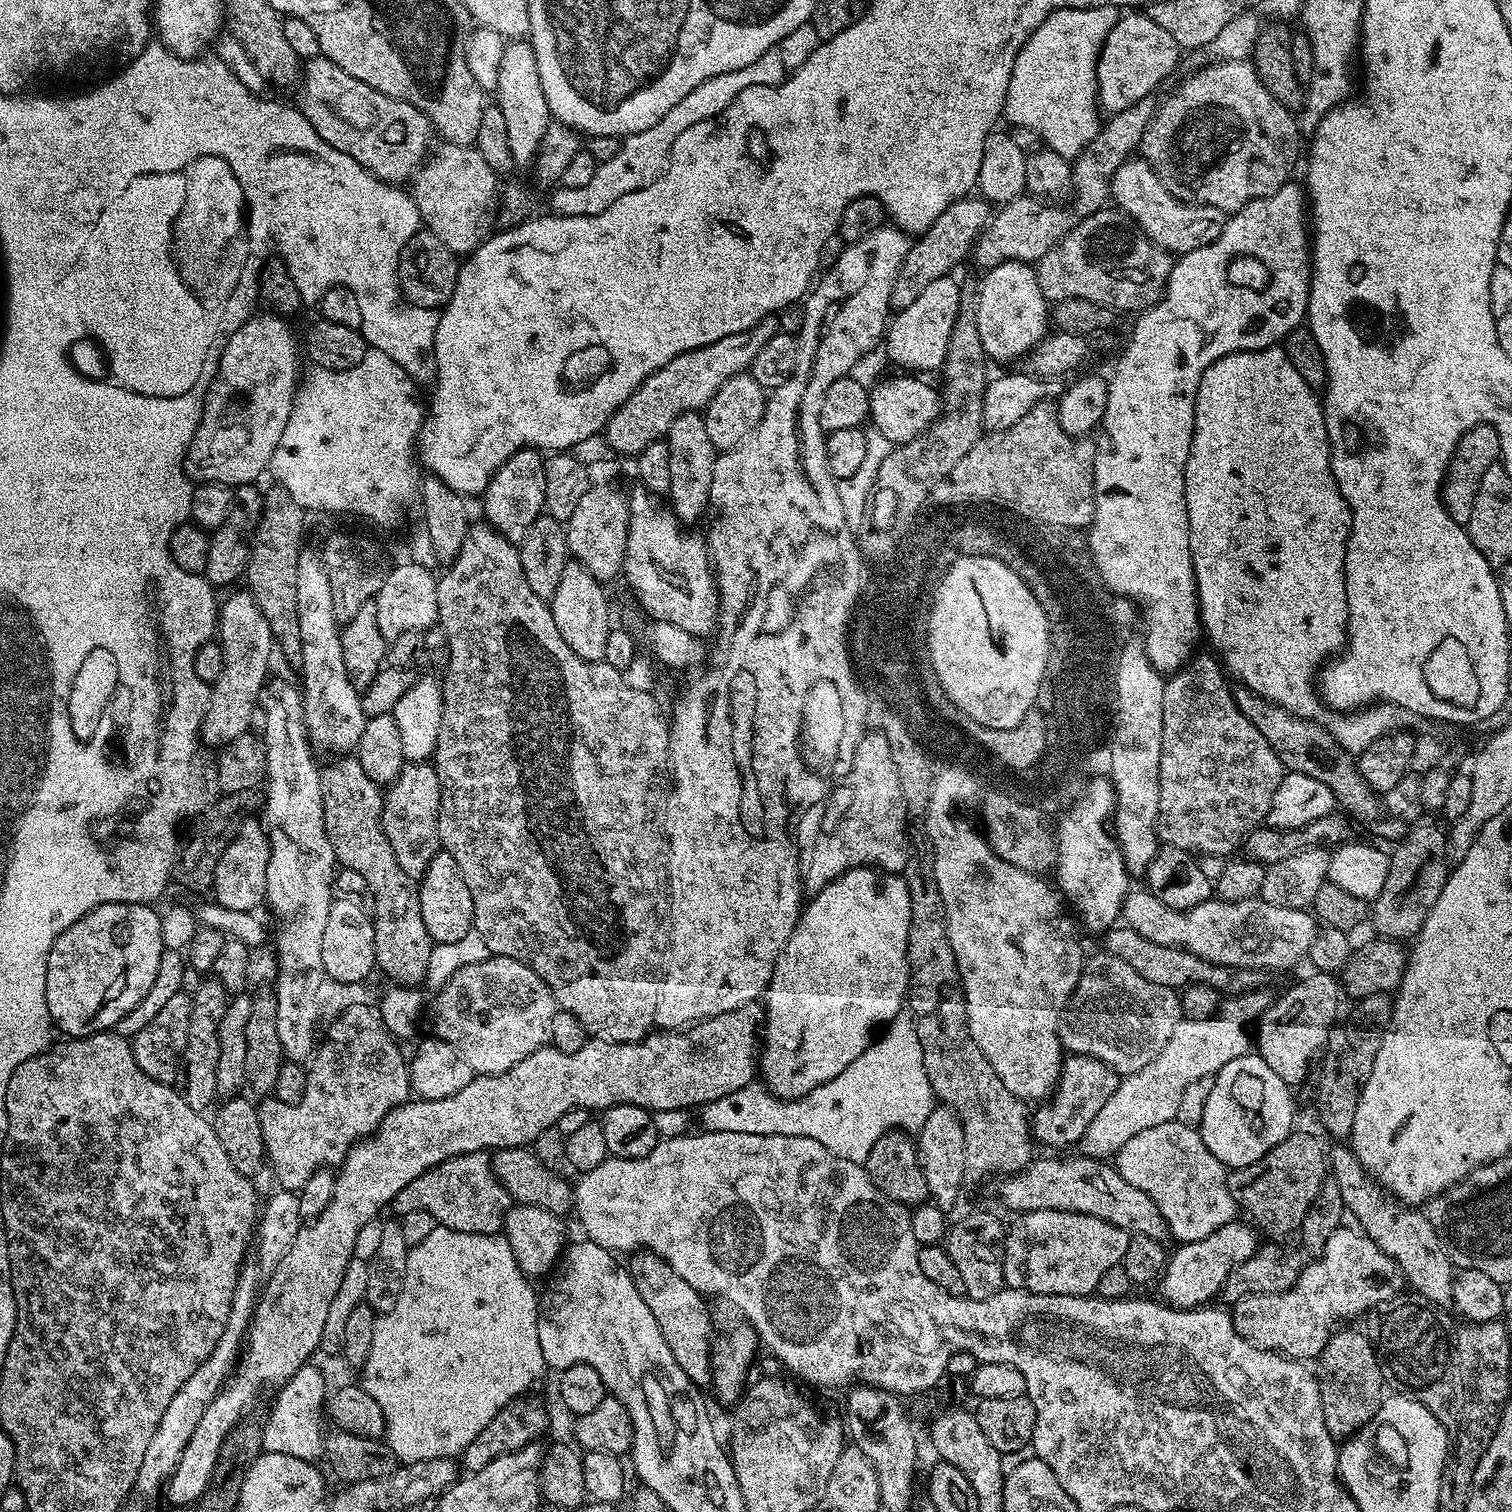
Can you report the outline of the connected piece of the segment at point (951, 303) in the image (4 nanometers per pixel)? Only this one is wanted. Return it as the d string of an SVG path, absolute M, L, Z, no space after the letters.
M949 274L938 278L938 282L930 282L930 286L926 286L924 293L915 302L910 302L910 306L899 309L891 317L882 348L888 351L889 358L900 367L897 369L912 374L928 374L924 372L943 369L946 346L950 346L950 330L954 330L962 295L960 284L954 277Z

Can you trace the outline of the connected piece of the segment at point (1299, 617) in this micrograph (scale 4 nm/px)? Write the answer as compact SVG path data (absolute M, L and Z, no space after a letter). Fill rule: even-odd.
M1264 346L1250 352L1235 352L1218 358L1204 371L1196 391L1196 417L1190 454L1184 467L1184 493L1190 550L1196 575L1196 599L1200 602L1200 623L1207 639L1208 636L1212 639L1211 647L1215 655L1222 661L1223 667L1233 677L1236 675L1240 679L1239 683L1254 695L1284 707L1302 719L1315 721L1322 709L1321 701L1314 691L1318 684L1318 673L1348 643L1344 563L1348 535L1352 532L1352 512L1348 509L1346 498L1342 498L1332 473L1332 449L1328 446L1321 397L1313 388L1306 386L1306 382L1302 382L1298 370L1290 366L1290 358L1286 358L1283 347Z

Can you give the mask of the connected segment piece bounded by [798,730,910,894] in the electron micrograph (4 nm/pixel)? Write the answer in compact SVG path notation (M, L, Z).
M865 731L854 750L849 768L852 769L848 777L837 788L835 785L831 789L830 797L823 805L820 828L799 833L800 878L805 893L820 892L851 868L875 866L900 874L909 867L908 832L904 823L909 823L910 817L902 798L898 769L892 761L890 746L886 746L883 731Z

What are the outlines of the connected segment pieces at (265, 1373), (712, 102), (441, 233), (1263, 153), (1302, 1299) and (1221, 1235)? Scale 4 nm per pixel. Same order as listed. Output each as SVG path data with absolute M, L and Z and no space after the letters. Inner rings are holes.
M753 1002L746 1006L738 1006L738 1010L730 1010L726 1014L712 1016L709 1020L701 1020L691 1025L687 1030L653 1031L651 1034L645 1036L643 1040L639 1040L633 1044L607 1044L605 1040L592 1038L589 1039L586 1046L582 1046L582 1050L574 1050L574 1054L562 1054L562 1050L545 1046L539 1048L534 1054L522 1058L522 1062L515 1064L508 1072L499 1072L493 1076L473 1075L470 1086L458 1090L458 1094L454 1094L450 1098L446 1098L445 1100L412 1098L400 1104L394 1110L390 1110L386 1114L384 1121L376 1127L376 1131L371 1136L365 1136L363 1140L357 1140L356 1145L349 1150L347 1158L343 1164L339 1165L338 1171L335 1173L336 1185L334 1186L334 1194L330 1199L329 1205L322 1210L319 1217L309 1219L298 1230L298 1238L294 1238L294 1246L290 1246L290 1250L286 1250L282 1262L278 1262L276 1269L263 1281L262 1291L255 1302L251 1323L248 1325L246 1331L246 1347L243 1349L242 1355L239 1357L238 1363L235 1365L234 1371L229 1375L224 1387L220 1389L219 1394L214 1398L214 1402L210 1402L210 1406L206 1406L206 1414L202 1414L202 1422L198 1422L198 1426L194 1430L194 1434L182 1454L182 1458L176 1464L174 1474L168 1479L166 1497L168 1496L169 1502L172 1504L185 1504L185 1506L195 1504L197 1498L203 1494L206 1486L212 1480L214 1466L218 1462L219 1448L222 1446L223 1440L231 1434L232 1428L251 1413L248 1411L259 1402L260 1395L263 1392L270 1391L269 1393L271 1393L273 1390L279 1390L288 1379L293 1378L295 1372L300 1367L313 1359L312 1355L317 1355L320 1339L322 1338L322 1330L326 1326L326 1314L330 1312L330 1302L334 1302L334 1294L338 1294L338 1286L342 1283L342 1274L346 1274L346 1266L354 1258L354 1242L358 1239L362 1226L366 1226L366 1222L377 1219L381 1215L380 1211L387 1204L389 1207L395 1201L396 1195L406 1186L410 1186L410 1182L414 1182L414 1178L418 1178L423 1172L428 1172L434 1166L438 1166L455 1156L465 1156L471 1152L488 1152L489 1150L499 1150L501 1148L522 1148L531 1145L532 1141L538 1138L538 1134L542 1134L542 1130L556 1127L558 1118L562 1118L562 1114L566 1114L566 1110L574 1110L575 1108L586 1108L589 1110L597 1108L597 1110L603 1110L615 1104L633 1104L634 1106L647 1108L653 1114L661 1114L660 1112L676 1112L679 1108L692 1108L692 1110L696 1110L699 1109L701 1104L714 1102L718 1098L726 1098L726 1094L734 1094L734 1090L742 1090L742 1086L753 1083L757 1079L758 1037L761 1035L763 1023L764 1005L760 1002Z
M779 47L766 50L762 58L750 62L750 66L742 66L742 70L730 70L730 74L718 74L714 78L706 78L702 86L694 86L694 90L690 90L690 94L686 94L682 102L677 102L667 114L662 114L662 118L658 118L658 122L654 122L650 130L642 130L635 132L632 136L623 137L618 154L614 154L610 162L597 164L594 178L586 186L577 189L557 187L553 191L557 192L552 196L551 211L557 216L602 214L602 210L618 202L622 194L634 194L634 190L642 190L657 180L664 173L674 142L678 142L678 137L685 130L690 130L690 126L698 126L698 122L715 120L716 117L721 116L730 106L730 102L734 102L734 98L742 94L742 90L750 86L774 88L785 78L786 70L782 66L782 54Z
M447 142L441 145L440 156L433 155L411 181L410 195L418 206L420 219L427 231L446 242L451 252L471 254L493 231L488 215L498 204L498 174L475 146Z
M1239 60L1209 64L1188 74L1164 101L1159 101L1140 139L1139 151L1174 198L1184 204L1214 206L1231 214L1251 200L1274 194L1289 183L1291 176L1288 175L1295 170L1296 159L1300 156L1300 141L1302 135L1297 128L1297 117L1262 86L1255 63Z
M1342 1226L1334 1230L1334 1234L1330 1234L1322 1254L1309 1259L1301 1267L1300 1277L1296 1279L1294 1286L1290 1286L1290 1290L1278 1294L1250 1294L1231 1305L1230 1315L1242 1338L1268 1352L1287 1356L1289 1360L1308 1362L1311 1361L1311 1356L1312 1359L1319 1357L1320 1351L1326 1346L1337 1326L1352 1322L1355 1316L1362 1315L1367 1308L1375 1309L1381 1302L1401 1295L1400 1287L1403 1289L1406 1281L1400 1273L1400 1267L1386 1254L1382 1254L1380 1247L1364 1235L1359 1227L1348 1227Z
M1240 1223L1227 1224L1214 1234L1210 1234L1194 1244L1177 1247L1177 1252L1173 1251L1169 1255L1168 1263L1164 1266L1164 1274L1158 1287L1160 1287L1161 1294L1165 1296L1161 1297L1171 1307L1181 1310L1199 1308L1215 1301L1212 1299L1221 1293L1223 1282L1228 1276L1228 1270L1246 1262L1246 1258L1252 1256L1258 1247L1257 1233L1251 1223Z

